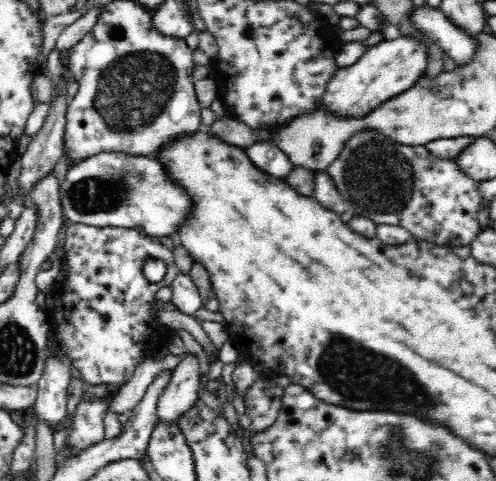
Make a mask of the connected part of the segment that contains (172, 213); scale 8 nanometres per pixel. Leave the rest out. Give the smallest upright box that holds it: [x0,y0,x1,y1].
[59,151,192,239]

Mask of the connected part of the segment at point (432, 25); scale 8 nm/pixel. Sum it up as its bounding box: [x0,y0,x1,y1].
[412,7,476,67]

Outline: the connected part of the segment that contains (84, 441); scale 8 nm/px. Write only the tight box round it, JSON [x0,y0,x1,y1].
[68,398,109,456]

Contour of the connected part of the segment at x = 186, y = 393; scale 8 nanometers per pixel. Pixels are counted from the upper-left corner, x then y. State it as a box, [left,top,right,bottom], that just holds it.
[157,353,200,421]

